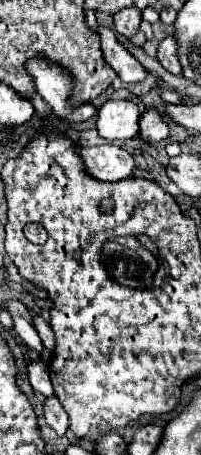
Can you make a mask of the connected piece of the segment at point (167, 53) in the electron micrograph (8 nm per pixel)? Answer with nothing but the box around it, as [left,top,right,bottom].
[158,35,182,75]

